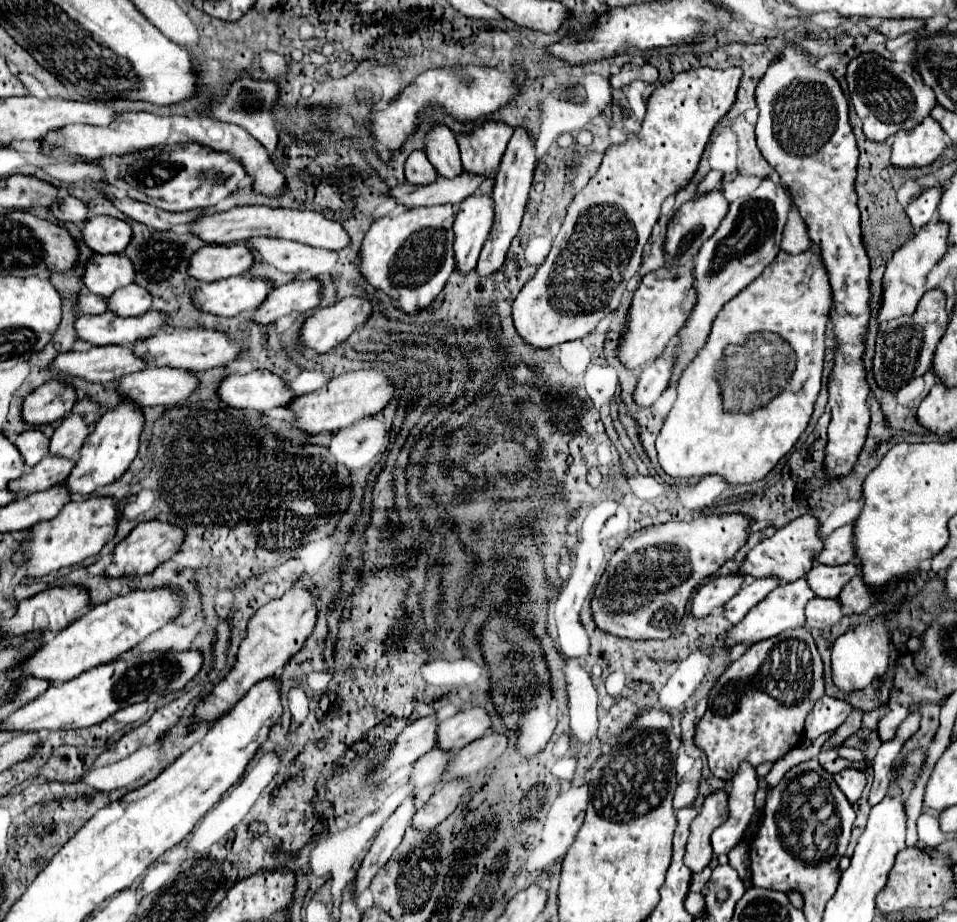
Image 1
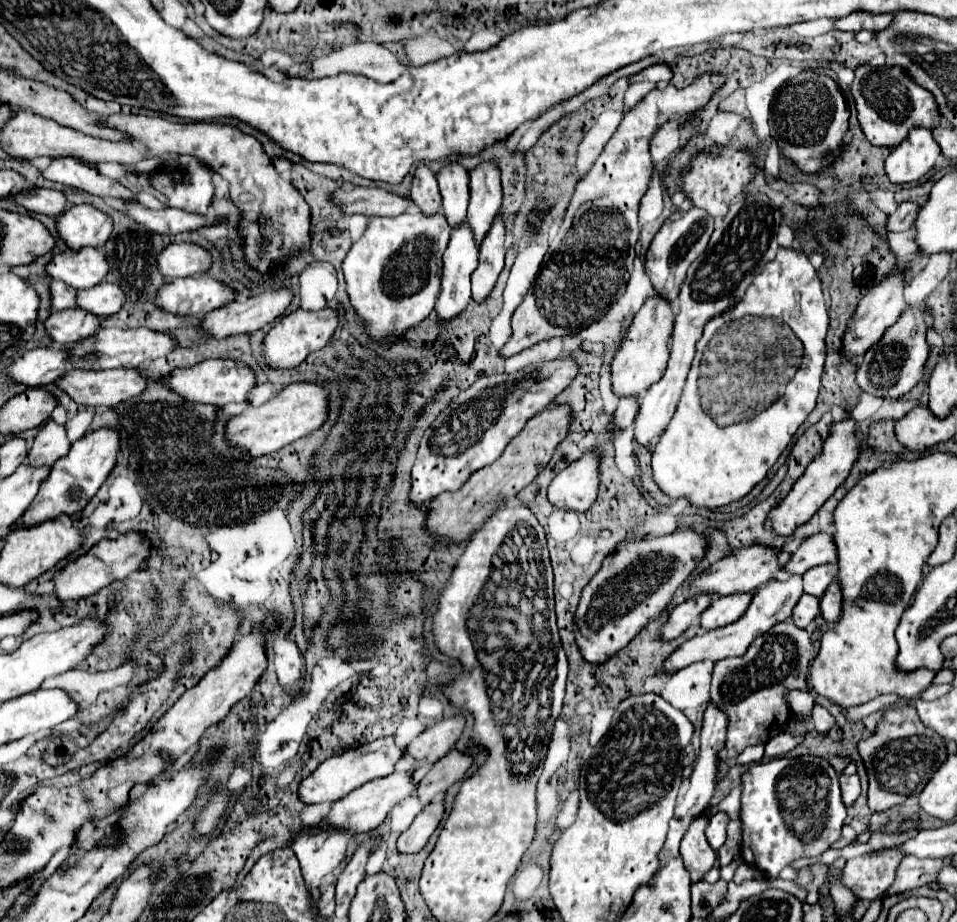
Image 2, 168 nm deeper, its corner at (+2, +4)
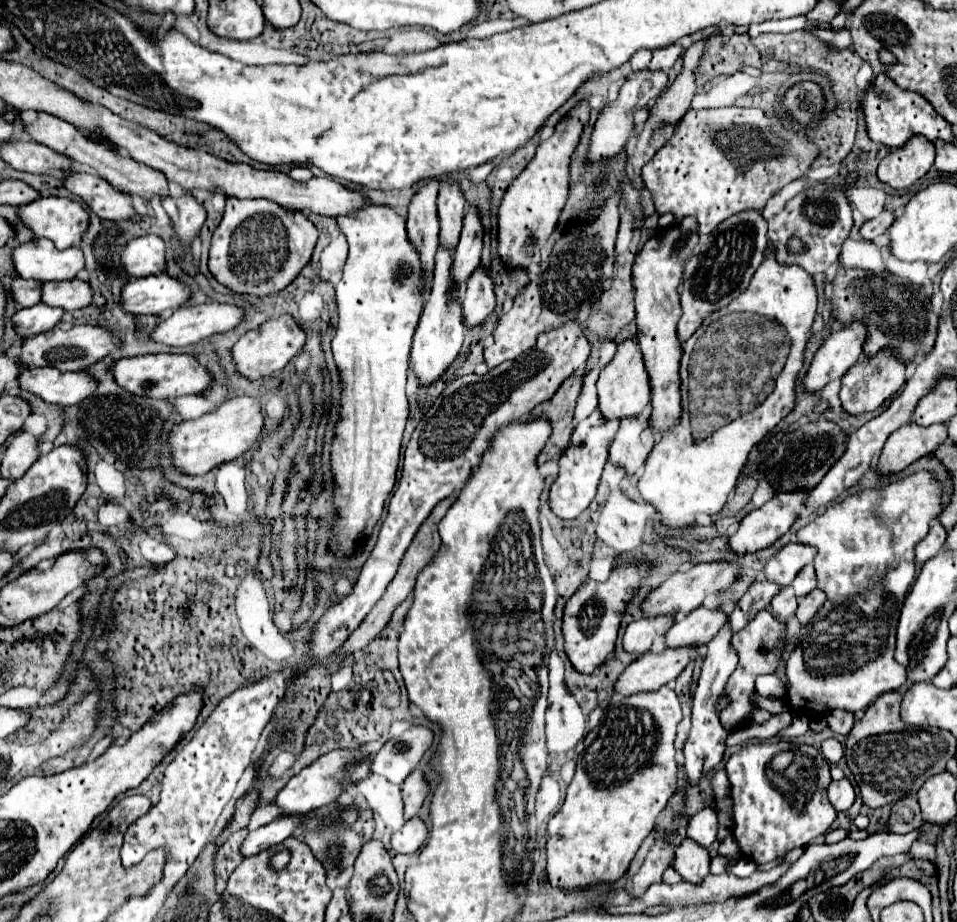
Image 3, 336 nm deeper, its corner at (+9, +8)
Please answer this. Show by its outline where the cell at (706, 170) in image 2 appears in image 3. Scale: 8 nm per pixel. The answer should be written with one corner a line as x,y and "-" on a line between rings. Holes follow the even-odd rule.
708,108
688,110
676,124
672,138
642,168
642,180
652,194
656,214
674,214
676,222
686,216
698,220
698,234
712,234
720,222
744,210
762,210
766,202
792,180
804,176
820,150
806,136
806,130
786,128
778,116
766,116
760,108

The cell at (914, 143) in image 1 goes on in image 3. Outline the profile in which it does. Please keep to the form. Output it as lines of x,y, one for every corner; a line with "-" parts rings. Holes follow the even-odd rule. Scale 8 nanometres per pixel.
914,136
904,148
892,150
878,166
878,180
904,190
920,180
934,164
934,144

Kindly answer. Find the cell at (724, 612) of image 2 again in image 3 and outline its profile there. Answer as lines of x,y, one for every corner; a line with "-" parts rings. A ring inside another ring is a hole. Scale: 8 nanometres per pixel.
696,608
686,614
680,622
676,620
672,628
666,632
666,648
680,648
680,646
706,646
716,632
722,628
726,614
722,610
708,610

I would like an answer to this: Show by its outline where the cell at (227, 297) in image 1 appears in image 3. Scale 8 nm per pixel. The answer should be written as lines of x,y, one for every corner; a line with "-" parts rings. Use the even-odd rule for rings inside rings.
166,274
148,276
148,278
134,278
122,290
122,308
128,314
160,314
168,308
180,308
190,298
190,288
180,280
174,280

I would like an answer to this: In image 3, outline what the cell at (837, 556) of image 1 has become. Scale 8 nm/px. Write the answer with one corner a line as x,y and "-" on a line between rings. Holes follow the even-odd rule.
790,542
764,566
766,580
788,586
796,578
796,574
814,560
814,556
816,550
812,546

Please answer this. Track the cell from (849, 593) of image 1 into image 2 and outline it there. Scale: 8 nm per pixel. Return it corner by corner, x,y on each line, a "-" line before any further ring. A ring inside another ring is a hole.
831,582
831,586
827,588
827,592
821,596
821,616
829,622
837,622
839,614
841,614
841,590
839,590
839,582

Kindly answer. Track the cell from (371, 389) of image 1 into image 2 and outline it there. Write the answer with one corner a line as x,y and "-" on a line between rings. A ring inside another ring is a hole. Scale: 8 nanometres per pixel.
297,382
281,390
279,396
273,400
249,408
241,412
239,416
233,416
227,422
227,438
233,446
241,446
253,456
263,456
281,450
283,446
291,444
293,440
299,440
301,436
311,434
313,430
319,430
329,416
329,392
311,382

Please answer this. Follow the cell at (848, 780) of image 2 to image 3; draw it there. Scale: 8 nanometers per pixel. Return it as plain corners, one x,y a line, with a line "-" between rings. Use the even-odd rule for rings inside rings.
842,778
828,786
828,800
836,812
846,812
854,804
854,788
852,784

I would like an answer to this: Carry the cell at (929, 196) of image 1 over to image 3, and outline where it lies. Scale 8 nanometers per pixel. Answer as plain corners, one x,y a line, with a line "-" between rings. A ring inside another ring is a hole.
884,210
884,212
878,214
876,218
864,222
864,226
860,228
860,236
866,238
866,240
874,240
876,236
884,234
884,232
892,226
892,222
894,222
894,214
888,212
888,210

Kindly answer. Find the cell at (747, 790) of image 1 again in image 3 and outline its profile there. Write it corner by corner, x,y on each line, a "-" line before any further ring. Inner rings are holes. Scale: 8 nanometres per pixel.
710,808
700,810
698,814
694,814
688,822
688,838
696,840
700,846
708,848
718,834
718,818
716,812

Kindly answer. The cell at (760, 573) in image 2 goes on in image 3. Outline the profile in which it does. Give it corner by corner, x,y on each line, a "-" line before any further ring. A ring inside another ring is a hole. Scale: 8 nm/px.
712,562
712,564
696,564
686,572
674,572
658,588
648,592
646,600
642,602
642,614
650,616
650,618
654,618
654,616
678,618
682,614
688,614
694,608
702,606
702,602
708,594
726,590
732,584
732,580
736,578
736,570
738,570
738,566
732,562

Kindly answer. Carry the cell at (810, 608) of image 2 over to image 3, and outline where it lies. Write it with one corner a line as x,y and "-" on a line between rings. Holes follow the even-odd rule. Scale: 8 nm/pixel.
792,586
782,588
780,594
776,594
776,598
772,598
772,602
770,602
772,616
774,616
776,620
780,620
780,622
786,622
786,618
796,612
796,606
798,606
798,600
796,600
796,596
794,596

